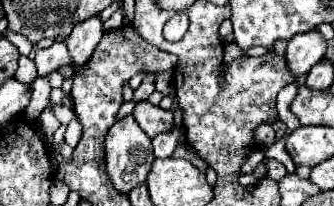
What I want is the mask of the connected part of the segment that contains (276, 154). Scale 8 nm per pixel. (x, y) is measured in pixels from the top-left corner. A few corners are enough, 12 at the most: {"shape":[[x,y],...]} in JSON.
{"shape":[[286,135],[268,149],[268,159],[280,161],[288,173],[296,173],[296,165],[288,155],[284,143]]}

